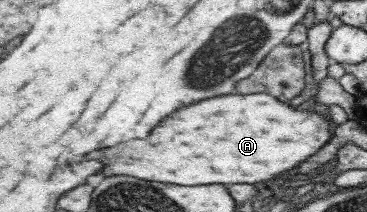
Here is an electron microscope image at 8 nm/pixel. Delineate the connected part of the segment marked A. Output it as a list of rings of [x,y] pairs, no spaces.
[[[228,94],[188,104],[188,108],[178,108],[172,112],[172,116],[160,120],[152,134],[148,134],[148,140],[130,140],[128,144],[120,144],[120,148],[108,148],[108,152],[104,152],[104,160],[100,160],[104,164],[102,174],[138,176],[142,180],[164,182],[164,185],[254,185],[272,180],[276,174],[282,174],[304,162],[330,140],[333,129],[332,121],[328,122],[320,113],[290,108],[268,94]]]

